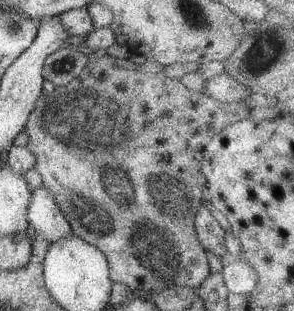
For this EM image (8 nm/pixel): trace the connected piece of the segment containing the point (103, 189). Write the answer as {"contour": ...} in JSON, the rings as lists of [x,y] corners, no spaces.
{"contour":[[[107,55],[86,62],[81,72],[64,84],[56,86],[49,94],[40,94],[34,102],[33,110],[27,117],[24,124],[25,134],[27,134],[28,143],[26,148],[35,156],[34,169],[39,176],[43,188],[53,194],[59,210],[62,210],[63,216],[67,219],[71,227],[72,234],[81,238],[85,242],[99,249],[107,259],[110,272],[108,277],[112,283],[119,283],[127,286],[131,291],[143,290],[163,290],[169,285],[182,286],[190,289],[197,288],[207,275],[210,273],[207,265],[207,254],[205,249],[198,241],[193,220],[195,214],[203,203],[205,193],[205,178],[200,171],[200,162],[203,158],[204,146],[211,140],[214,134],[223,130],[224,126],[233,124],[249,118],[249,109],[243,102],[241,103],[222,103],[213,100],[205,94],[187,89],[179,78],[169,78],[162,74],[143,73],[139,67],[125,70],[117,68],[115,59]]]}

